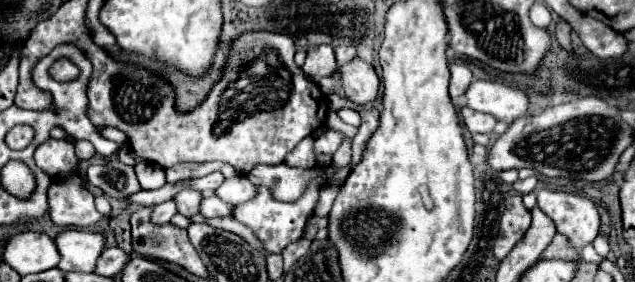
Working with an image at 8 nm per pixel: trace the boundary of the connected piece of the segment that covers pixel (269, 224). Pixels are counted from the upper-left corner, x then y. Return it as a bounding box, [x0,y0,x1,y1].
[234,184,320,254]

